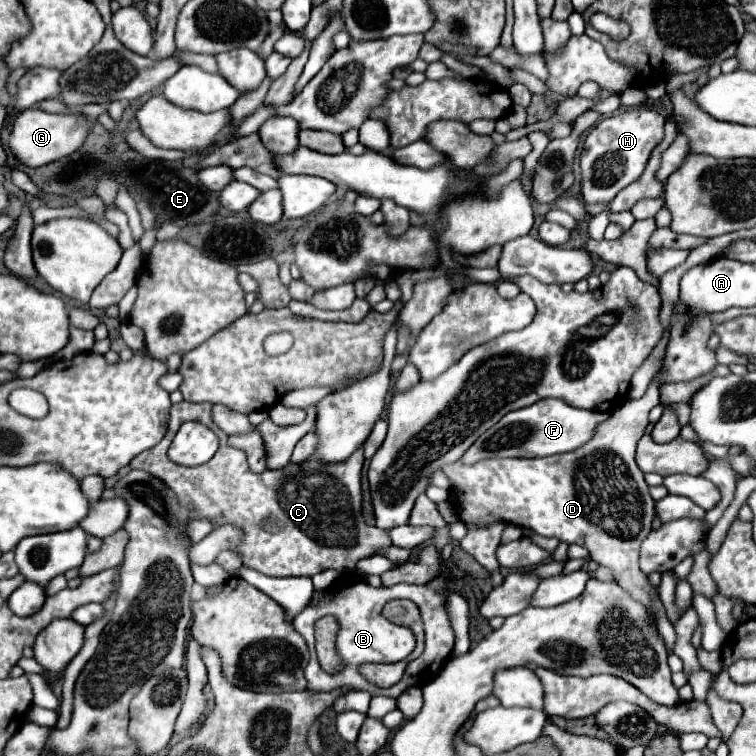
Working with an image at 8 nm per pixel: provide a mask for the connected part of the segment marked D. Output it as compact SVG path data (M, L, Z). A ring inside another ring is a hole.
M660 372L652 378L648 392L640 400L626 400L620 408L614 410L614 414L602 422L602 428L598 428L598 436L590 440L590 444L584 444L582 448L558 454L558 456L544 456L534 460L514 460L514 458L490 458L480 460L476 464L464 464L462 460L456 460L452 464L444 464L442 472L450 480L450 494L456 502L458 516L466 524L494 524L494 522L508 522L518 524L522 528L534 530L540 536L554 536L560 542L566 544L580 544L590 552L590 558L598 566L606 566L612 570L612 576L616 584L620 584L624 590L630 592L630 596L638 602L642 602L648 610L648 616L656 624L656 614L652 608L652 598L658 596L658 586L650 584L648 576L638 568L638 550L642 540L652 530L654 520L654 500L648 494L648 484L644 482L644 472L638 468L634 454L636 444L642 438L646 426L648 426L648 412L660 404Z

